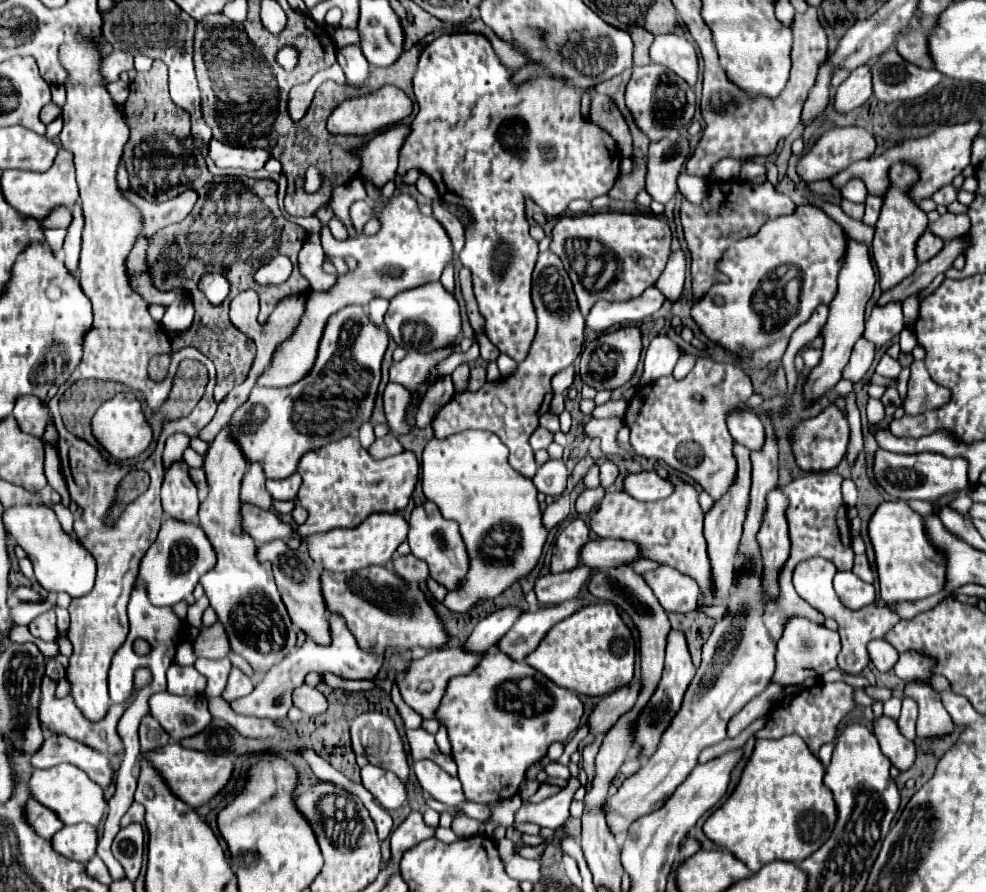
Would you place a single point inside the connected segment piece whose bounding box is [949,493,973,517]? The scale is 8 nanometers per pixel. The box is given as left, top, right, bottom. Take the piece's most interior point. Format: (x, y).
(962, 503)

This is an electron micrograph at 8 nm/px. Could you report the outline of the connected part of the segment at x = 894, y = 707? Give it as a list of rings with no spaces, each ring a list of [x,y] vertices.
[[[892,697],[883,703],[883,715],[897,720],[900,716],[902,700]]]

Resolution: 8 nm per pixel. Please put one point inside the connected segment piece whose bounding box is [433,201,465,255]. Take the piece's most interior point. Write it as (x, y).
(454, 229)

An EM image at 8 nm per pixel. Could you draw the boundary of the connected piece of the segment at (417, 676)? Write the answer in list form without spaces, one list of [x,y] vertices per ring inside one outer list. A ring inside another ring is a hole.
[[[459,645],[459,647],[449,647],[449,649],[435,649],[427,653],[423,659],[413,661],[409,669],[405,671],[405,675],[397,679],[405,703],[411,705],[423,719],[435,719],[449,679],[471,673],[477,667],[477,663],[483,659],[483,655],[485,653],[473,653],[473,651],[467,651],[463,645]]]

